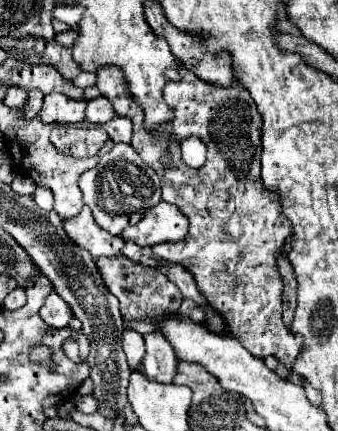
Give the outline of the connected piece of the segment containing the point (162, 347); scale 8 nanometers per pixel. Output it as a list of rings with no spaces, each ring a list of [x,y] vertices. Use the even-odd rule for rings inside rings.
[[[151,332],[145,336],[145,348],[145,356],[137,370],[149,380],[171,384],[177,374],[177,360],[171,344],[159,332]]]

